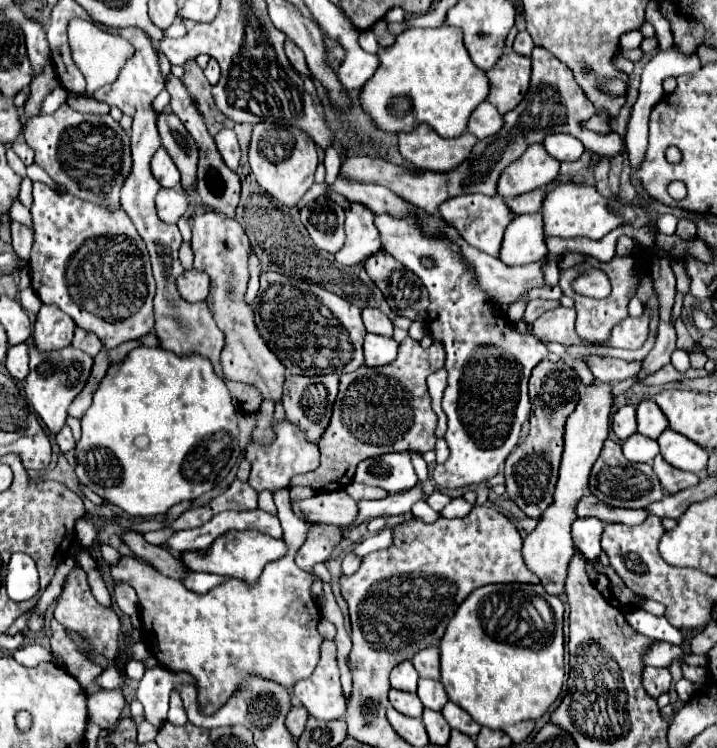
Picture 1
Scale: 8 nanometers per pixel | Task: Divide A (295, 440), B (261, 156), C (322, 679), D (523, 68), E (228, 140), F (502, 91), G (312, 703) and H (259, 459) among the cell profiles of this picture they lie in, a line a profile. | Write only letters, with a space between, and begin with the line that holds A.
A H
B
C G
D F
E

